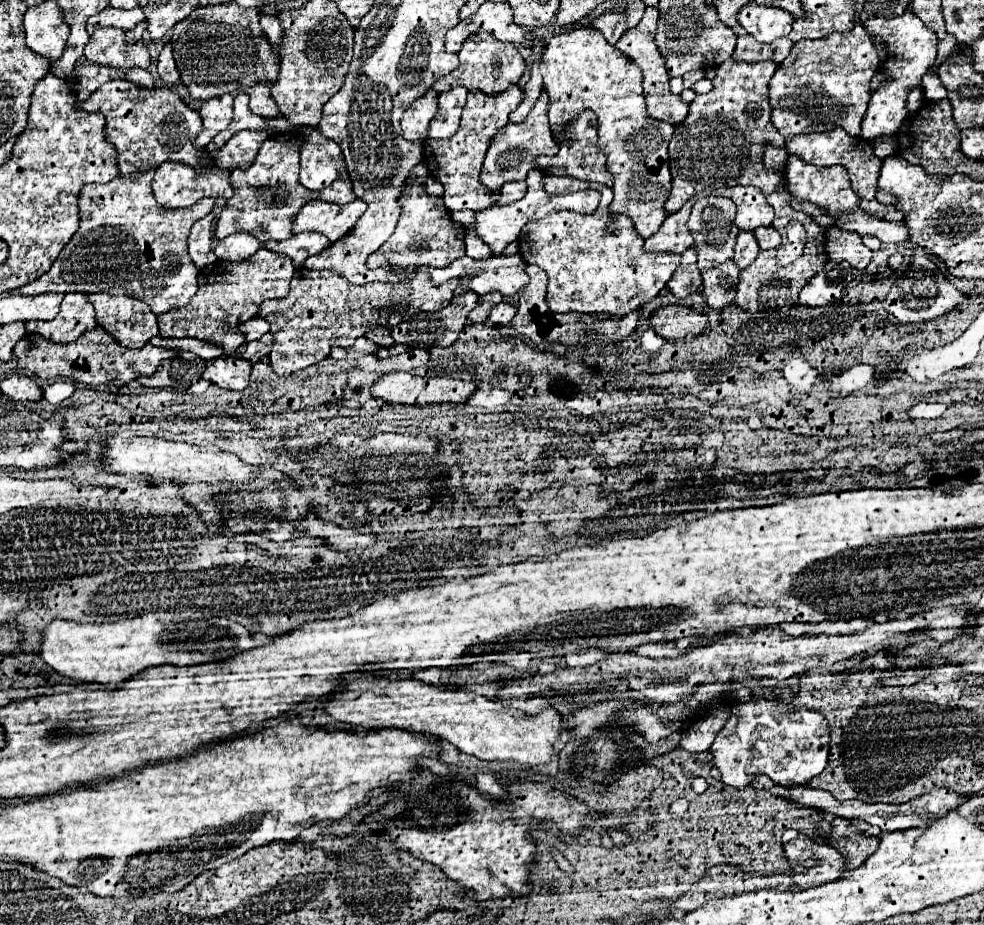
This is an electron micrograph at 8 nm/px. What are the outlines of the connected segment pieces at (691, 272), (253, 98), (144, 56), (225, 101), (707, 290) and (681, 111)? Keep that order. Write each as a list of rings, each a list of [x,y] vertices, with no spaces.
[[[687,248],[681,254],[681,264],[675,270],[673,278],[667,282],[667,288],[677,298],[687,298],[689,294],[693,294],[701,288],[701,272],[697,268],[697,254],[693,248]]]
[[[255,84],[253,88],[247,88],[245,94],[249,96],[249,110],[261,118],[275,118],[281,116],[279,108],[275,106],[275,100],[271,98],[271,86]]]
[[[119,28],[95,30],[85,44],[85,58],[89,62],[115,68],[149,68],[151,64],[151,56],[143,40],[125,44],[125,32]]]
[[[225,94],[223,98],[213,98],[201,104],[199,110],[203,118],[203,132],[195,140],[195,148],[205,148],[219,132],[223,132],[233,120],[233,96]]]
[[[727,260],[707,272],[703,272],[703,296],[713,310],[729,306],[735,298],[735,288],[739,282],[739,268],[733,260]]]
[[[645,8],[645,14],[643,14],[641,22],[635,28],[631,28],[623,34],[619,38],[619,42],[615,44],[615,48],[625,52],[641,68],[641,72],[643,72],[643,94],[645,94],[647,112],[651,114],[651,118],[657,118],[657,120],[663,120],[663,122],[669,122],[669,124],[679,124],[679,122],[685,120],[689,104],[685,104],[681,100],[681,96],[673,96],[671,90],[669,90],[669,74],[667,74],[667,68],[665,68],[665,60],[655,46],[657,18],[659,18],[659,14],[657,14],[655,8]]]

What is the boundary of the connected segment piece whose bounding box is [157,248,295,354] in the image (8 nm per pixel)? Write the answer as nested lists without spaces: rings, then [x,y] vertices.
[[[265,248],[257,250],[251,258],[243,262],[217,260],[215,264],[199,272],[199,290],[187,306],[157,316],[159,336],[199,338],[221,346],[227,354],[233,354],[245,342],[245,336],[239,332],[239,324],[255,318],[263,300],[287,296],[293,274],[295,274],[295,266],[291,258],[283,254],[275,254]]]

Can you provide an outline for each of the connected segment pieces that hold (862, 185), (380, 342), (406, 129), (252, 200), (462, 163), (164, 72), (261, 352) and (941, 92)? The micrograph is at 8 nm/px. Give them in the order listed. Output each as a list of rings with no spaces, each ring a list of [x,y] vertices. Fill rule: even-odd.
[[[835,128],[835,130],[829,130],[829,132],[823,132],[823,134],[807,134],[807,136],[795,136],[791,138],[789,142],[785,142],[785,148],[789,154],[795,154],[799,158],[803,158],[805,162],[809,164],[815,164],[815,166],[821,166],[821,168],[827,168],[827,166],[843,166],[849,174],[849,180],[851,180],[851,186],[853,190],[859,194],[861,202],[859,202],[859,208],[863,212],[867,212],[869,216],[875,216],[875,218],[881,218],[881,220],[889,220],[889,222],[903,222],[903,214],[895,208],[895,206],[883,206],[875,200],[875,190],[877,190],[877,180],[879,180],[879,170],[881,170],[881,160],[875,158],[873,154],[873,148],[869,142],[865,142],[863,138],[859,136],[849,136],[843,128]]]
[[[385,328],[385,330],[373,330],[373,332],[367,334],[367,338],[369,338],[371,342],[375,342],[377,346],[385,346],[385,348],[395,344],[393,338],[391,338],[391,330],[389,330],[389,328]]]
[[[429,90],[419,102],[413,102],[411,108],[407,108],[403,120],[401,120],[401,130],[403,138],[407,140],[425,140],[429,122],[433,120],[437,112],[437,94],[435,90]]]
[[[282,133],[271,136],[263,142],[255,162],[249,170],[235,170],[231,172],[231,188],[233,196],[227,200],[221,218],[217,222],[215,238],[223,240],[235,232],[249,232],[259,242],[267,240],[285,240],[291,236],[291,226],[301,210],[311,200],[323,200],[333,204],[344,205],[353,202],[355,194],[351,190],[349,175],[344,174],[335,178],[329,188],[319,192],[311,192],[299,184],[299,148],[303,143],[302,137],[296,133]]]
[[[511,86],[497,96],[487,96],[477,92],[469,92],[467,104],[461,114],[461,126],[455,136],[447,140],[425,140],[423,142],[423,162],[429,168],[429,174],[443,184],[443,204],[447,210],[485,210],[493,206],[499,198],[495,192],[487,190],[479,182],[479,172],[483,166],[483,158],[495,134],[509,122],[509,114],[521,104],[523,90],[519,86]]]
[[[165,44],[165,48],[163,48],[161,54],[159,54],[157,72],[159,72],[161,80],[165,82],[165,86],[177,86],[177,84],[179,84],[179,72],[177,72],[177,68],[175,68],[175,60],[173,60],[171,46],[169,46],[169,44]]]
[[[267,332],[267,334],[261,336],[259,340],[255,340],[255,342],[247,342],[247,344],[241,348],[241,356],[243,356],[245,360],[249,360],[249,362],[255,364],[255,362],[267,358],[271,346],[273,346],[273,338],[271,338],[271,334]]]
[[[927,72],[923,76],[923,82],[921,84],[923,84],[923,90],[925,90],[925,98],[927,100],[931,100],[931,94],[937,94],[939,98],[945,98],[945,94],[947,94],[935,72]]]

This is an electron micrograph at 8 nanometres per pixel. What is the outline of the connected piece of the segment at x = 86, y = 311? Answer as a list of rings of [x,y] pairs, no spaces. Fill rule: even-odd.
[[[73,292],[65,296],[57,318],[49,322],[27,322],[25,326],[29,334],[41,334],[51,342],[73,342],[97,326],[95,308],[91,308],[87,294]]]

